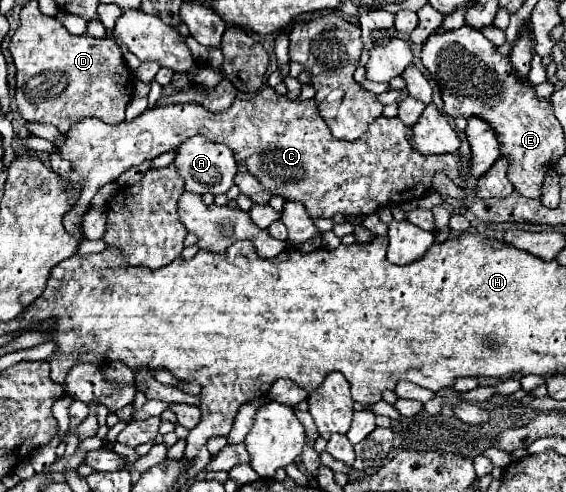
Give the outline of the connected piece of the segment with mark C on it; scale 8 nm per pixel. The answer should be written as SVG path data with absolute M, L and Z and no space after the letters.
M263 87L253 99L235 99L231 107L221 113L213 113L197 103L185 103L153 107L133 121L119 125L85 119L65 133L65 141L55 143L57 151L49 155L49 161L55 173L83 187L77 207L65 217L65 227L73 235L81 235L79 219L99 187L117 181L117 177L133 165L177 149L185 139L195 135L227 145L235 153L235 159L243 161L263 187L287 201L303 203L313 219L331 219L335 213L363 217L389 203L423 197L431 189L435 171L443 171L455 185L465 183L457 155L421 155L413 151L413 147L409 147L409 131L399 117L387 119L381 115L357 141L339 141L329 133L313 99L291 101L277 95L273 87Z

